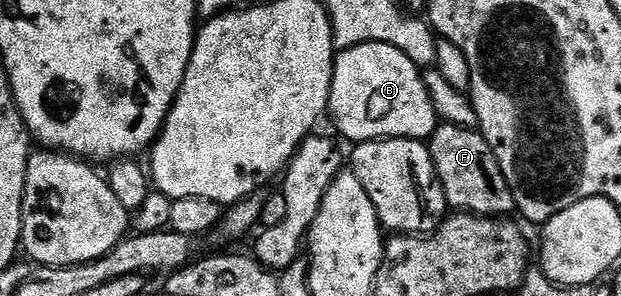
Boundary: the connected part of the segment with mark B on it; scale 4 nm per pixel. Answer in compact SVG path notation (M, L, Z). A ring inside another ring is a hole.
M387 43L356 45L336 54L328 112L331 117L333 113L338 131L349 143L377 141L380 137L425 141L439 124L422 70L403 51Z

